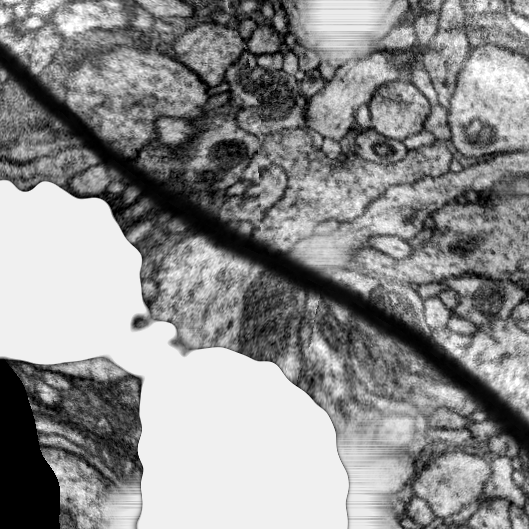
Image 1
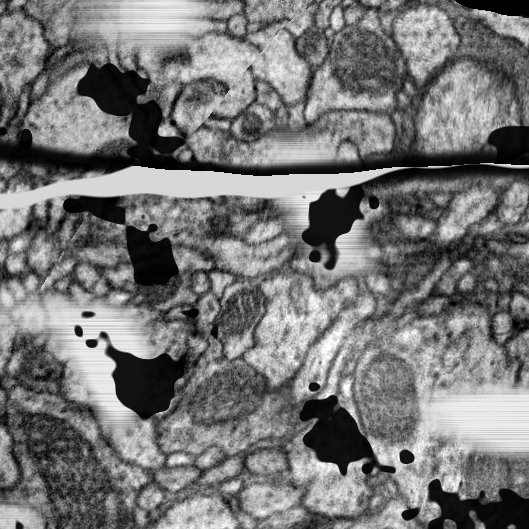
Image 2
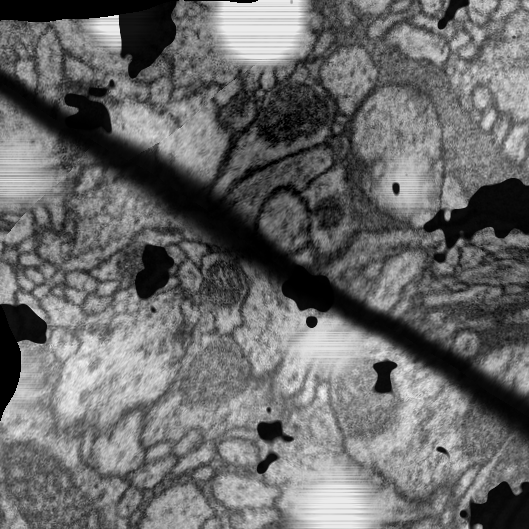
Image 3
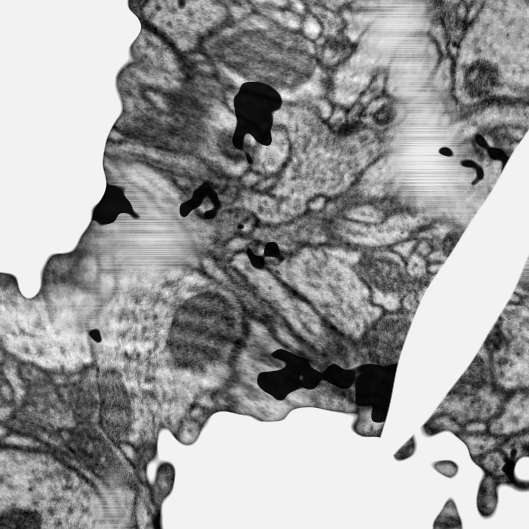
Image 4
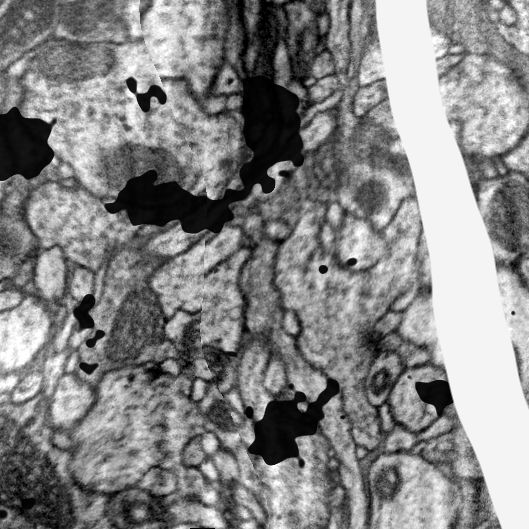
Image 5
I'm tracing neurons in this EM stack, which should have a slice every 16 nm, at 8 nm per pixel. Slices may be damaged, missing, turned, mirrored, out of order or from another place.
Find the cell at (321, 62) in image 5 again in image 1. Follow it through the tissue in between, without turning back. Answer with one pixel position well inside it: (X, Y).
(90, 181)

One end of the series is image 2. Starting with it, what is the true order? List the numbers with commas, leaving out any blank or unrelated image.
2, 3, 4, 5, 1

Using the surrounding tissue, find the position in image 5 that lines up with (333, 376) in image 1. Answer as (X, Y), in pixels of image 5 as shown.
(118, 231)

